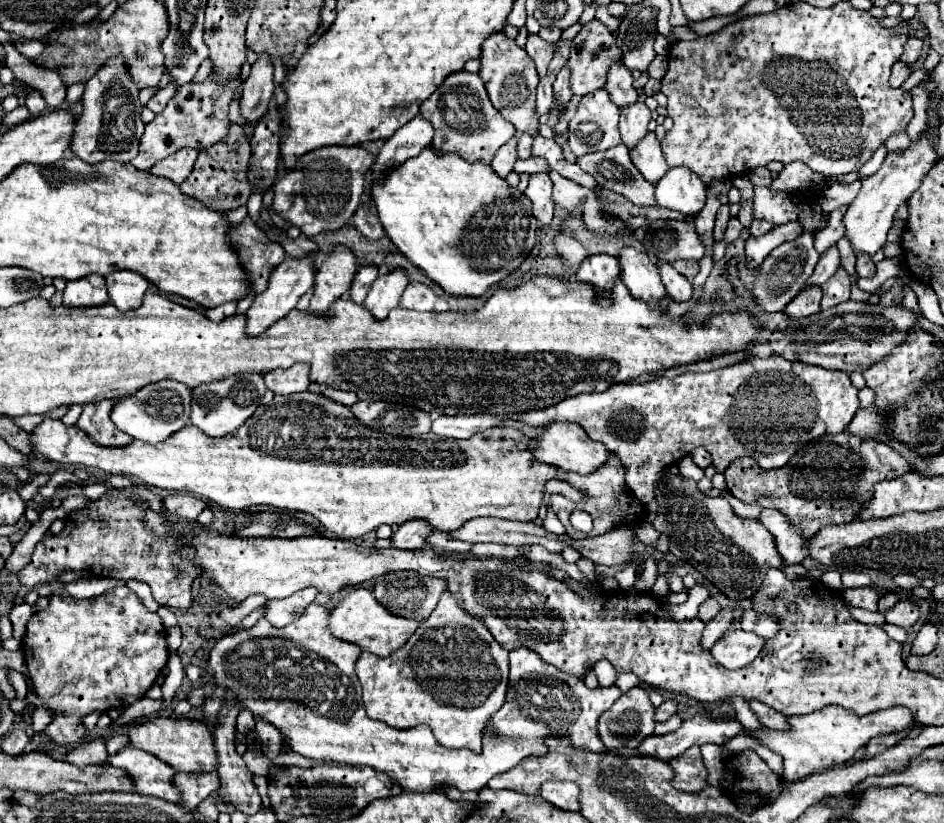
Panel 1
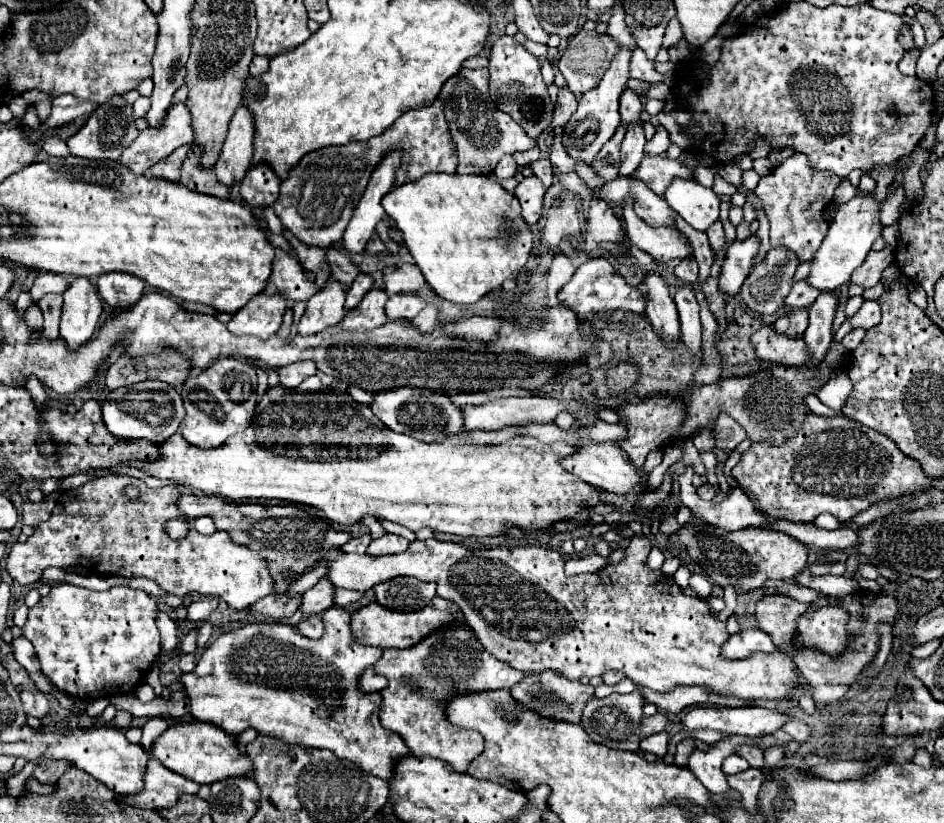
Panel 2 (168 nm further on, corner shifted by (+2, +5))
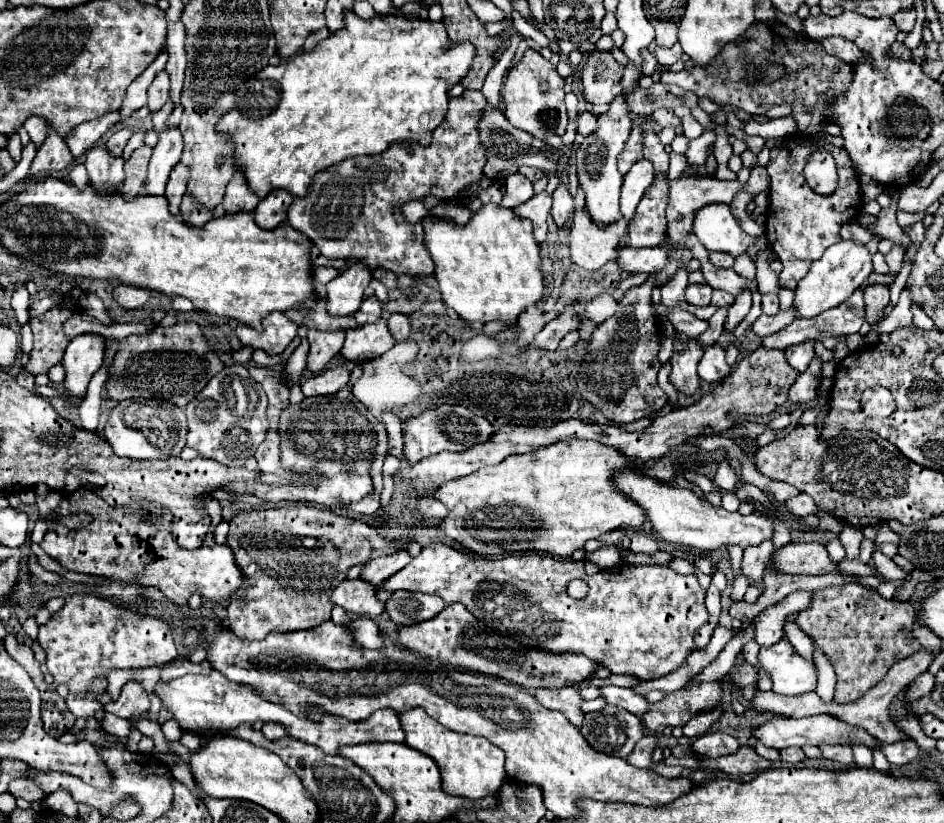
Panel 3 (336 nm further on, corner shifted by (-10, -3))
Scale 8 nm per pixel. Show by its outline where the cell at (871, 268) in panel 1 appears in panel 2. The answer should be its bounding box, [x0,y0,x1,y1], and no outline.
[852,247,894,289]

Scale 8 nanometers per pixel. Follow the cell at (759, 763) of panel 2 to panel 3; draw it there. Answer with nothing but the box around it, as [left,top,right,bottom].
[714,747,772,777]

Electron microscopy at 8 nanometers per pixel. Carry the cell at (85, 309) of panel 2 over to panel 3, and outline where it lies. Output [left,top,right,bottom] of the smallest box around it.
[62,333,104,405]

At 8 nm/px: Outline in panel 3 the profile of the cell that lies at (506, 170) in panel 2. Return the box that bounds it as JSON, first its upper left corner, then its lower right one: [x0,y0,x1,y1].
[500,173,534,209]

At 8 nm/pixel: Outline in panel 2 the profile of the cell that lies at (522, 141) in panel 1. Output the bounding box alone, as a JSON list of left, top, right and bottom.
[512,145,540,167]

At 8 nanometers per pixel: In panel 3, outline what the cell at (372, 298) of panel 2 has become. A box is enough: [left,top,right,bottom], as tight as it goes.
[340,317,394,363]

